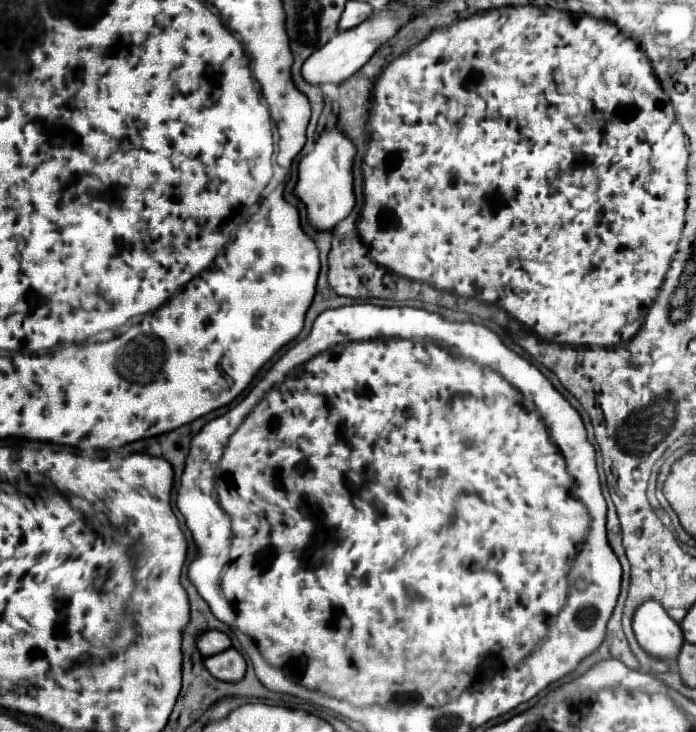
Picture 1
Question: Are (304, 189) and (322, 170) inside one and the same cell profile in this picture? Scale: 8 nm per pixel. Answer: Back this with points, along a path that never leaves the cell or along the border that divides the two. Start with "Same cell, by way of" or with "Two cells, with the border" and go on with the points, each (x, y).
Same cell, by way of (312, 180)

